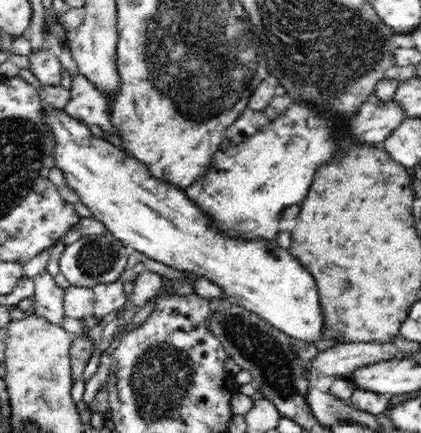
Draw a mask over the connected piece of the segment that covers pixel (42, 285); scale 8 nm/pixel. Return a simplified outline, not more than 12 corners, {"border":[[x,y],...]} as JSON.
{"border":[[47,271],[32,277],[35,314],[61,326],[64,289]]}

